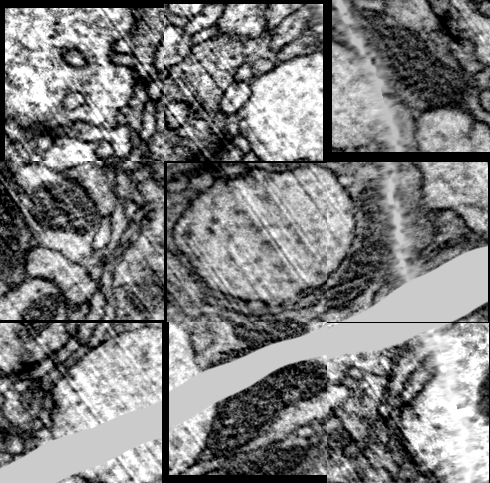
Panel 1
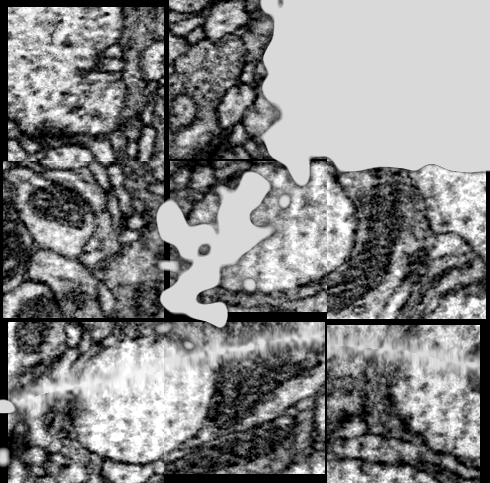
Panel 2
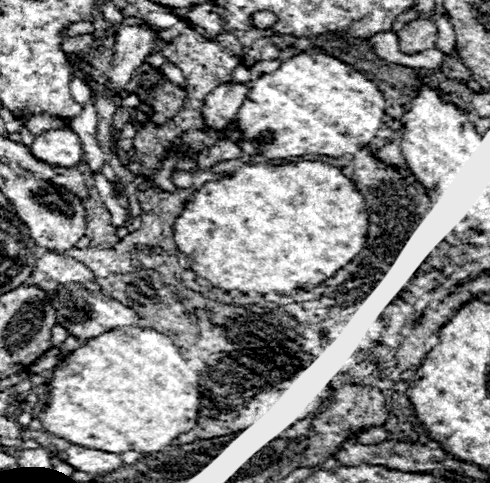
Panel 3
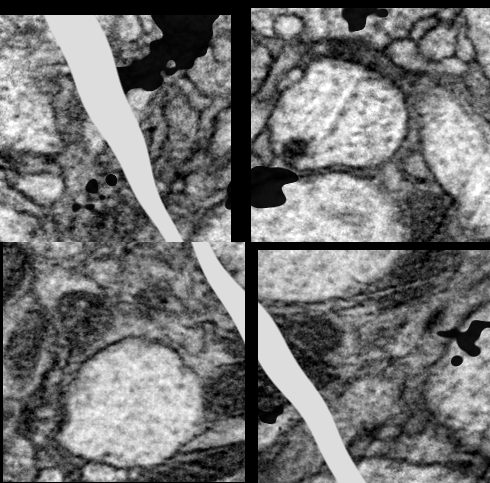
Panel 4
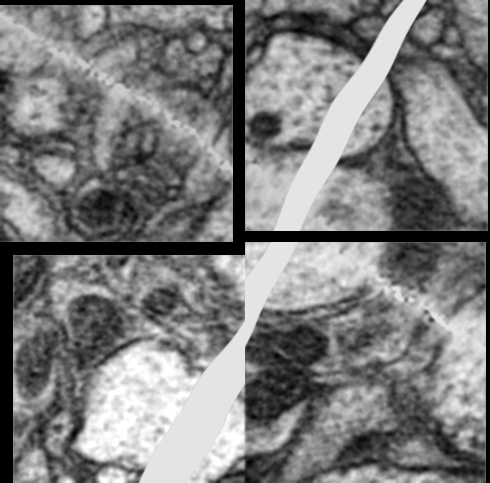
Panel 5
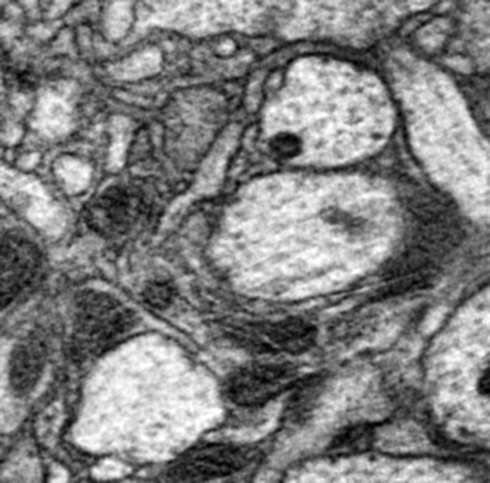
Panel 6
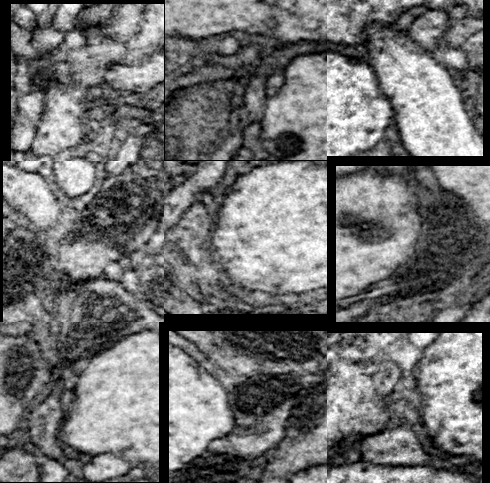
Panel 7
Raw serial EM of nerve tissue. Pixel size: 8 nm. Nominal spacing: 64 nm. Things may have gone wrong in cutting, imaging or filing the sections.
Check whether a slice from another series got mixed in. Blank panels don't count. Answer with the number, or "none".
none

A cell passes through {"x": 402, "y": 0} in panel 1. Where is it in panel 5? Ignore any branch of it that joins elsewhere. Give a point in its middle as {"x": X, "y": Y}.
{"x": 427, "y": 29}

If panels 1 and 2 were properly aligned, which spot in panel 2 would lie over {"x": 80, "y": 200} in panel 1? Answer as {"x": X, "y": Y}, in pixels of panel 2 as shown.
{"x": 76, "y": 199}

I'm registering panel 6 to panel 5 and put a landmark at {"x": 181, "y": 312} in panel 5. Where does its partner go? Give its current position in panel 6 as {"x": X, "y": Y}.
{"x": 179, "y": 306}

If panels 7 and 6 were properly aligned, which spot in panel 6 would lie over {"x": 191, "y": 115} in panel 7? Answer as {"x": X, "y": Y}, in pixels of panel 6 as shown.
{"x": 190, "y": 116}

